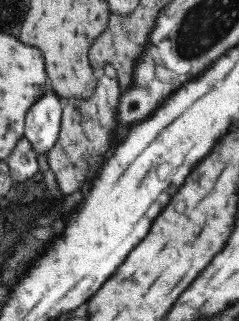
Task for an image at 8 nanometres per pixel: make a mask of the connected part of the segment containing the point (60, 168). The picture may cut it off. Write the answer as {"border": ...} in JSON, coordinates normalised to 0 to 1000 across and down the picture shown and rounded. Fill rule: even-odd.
{"border":[[[431,202],[431,234],[402,246],[397,277],[368,305],[280,305],[264,315],[247,427],[188,477],[201,523],[226,539],[264,611],[339,589],[372,548],[389,558],[448,492],[460,445],[473,445],[481,427],[485,333],[502,280],[485,224],[456,202]]]}

